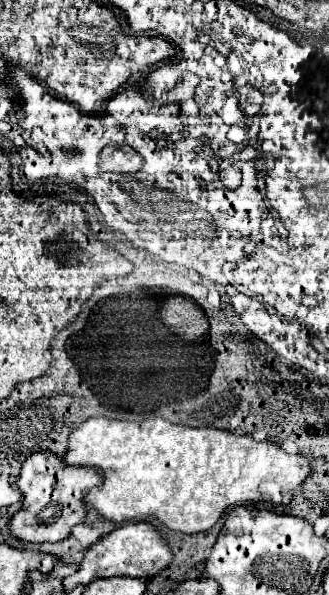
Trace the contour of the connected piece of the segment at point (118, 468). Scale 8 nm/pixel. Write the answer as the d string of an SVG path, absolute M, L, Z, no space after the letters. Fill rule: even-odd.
M105 417L87 419L69 435L63 463L75 467L97 467L103 471L103 485L91 489L91 495L85 495L83 501L105 519L113 523L123 523L127 519L157 521L175 533L207 531L229 507L235 505L285 505L291 501L291 491L297 489L311 473L307 457L289 455L277 443L255 441L251 437L213 427L175 425L161 417L147 421L115 421Z

